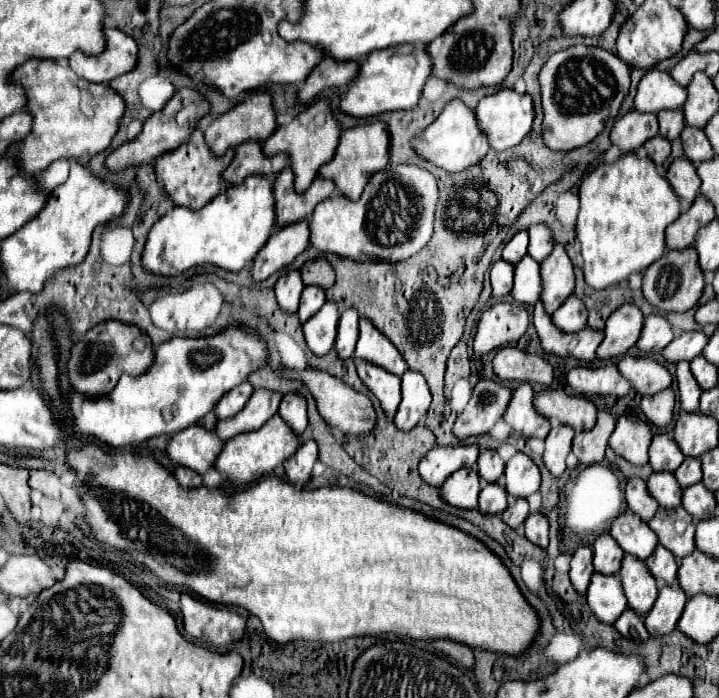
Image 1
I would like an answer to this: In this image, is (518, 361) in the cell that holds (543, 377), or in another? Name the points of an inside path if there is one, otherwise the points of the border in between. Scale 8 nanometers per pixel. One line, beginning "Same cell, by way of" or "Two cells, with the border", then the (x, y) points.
Same cell, by way of (524, 371)

